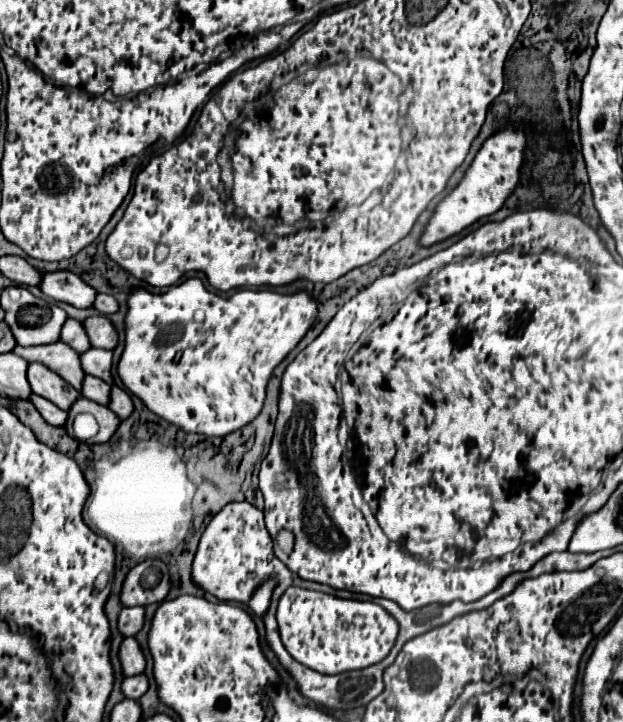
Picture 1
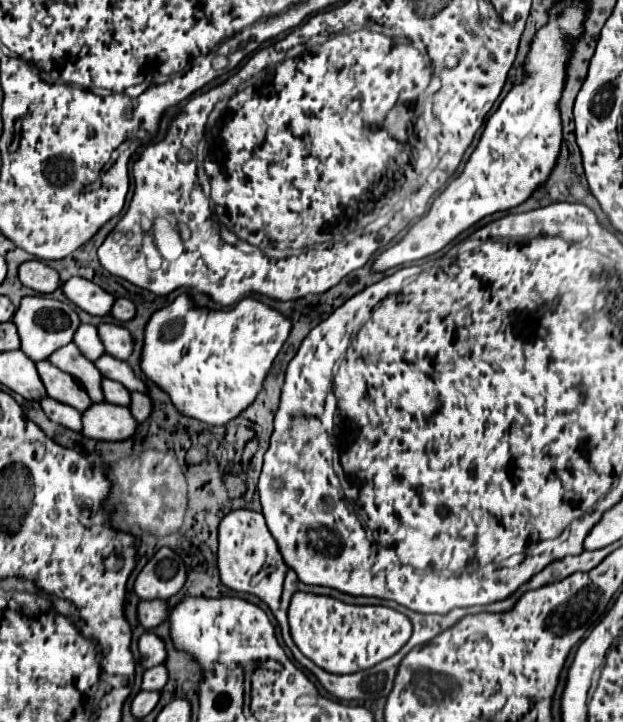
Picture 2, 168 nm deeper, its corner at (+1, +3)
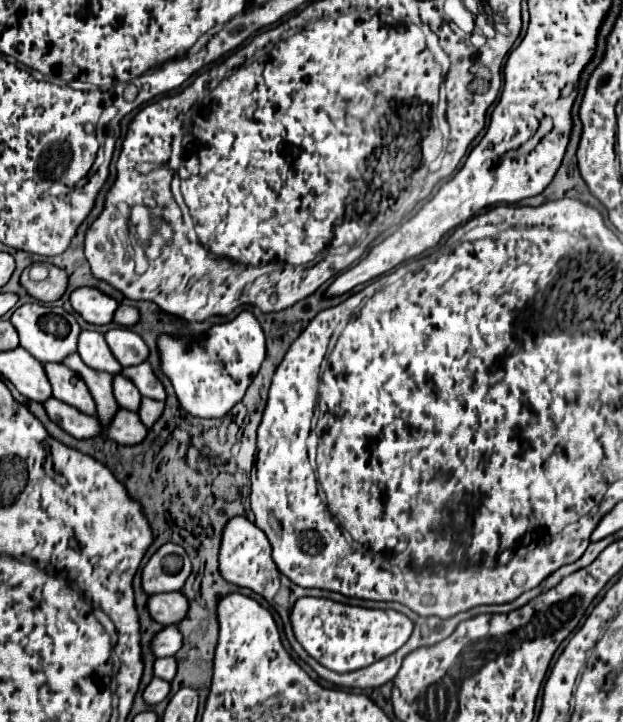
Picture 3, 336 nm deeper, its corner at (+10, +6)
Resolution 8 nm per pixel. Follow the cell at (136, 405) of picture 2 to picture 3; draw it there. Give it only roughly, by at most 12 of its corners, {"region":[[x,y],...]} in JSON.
{"region":[[142,398],[138,416],[150,428],[164,410],[164,402]]}

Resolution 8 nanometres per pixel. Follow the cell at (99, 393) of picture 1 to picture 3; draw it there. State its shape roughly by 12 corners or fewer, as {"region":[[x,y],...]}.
{"region":[[114,376],[114,398],[136,412],[142,396],[128,378]]}

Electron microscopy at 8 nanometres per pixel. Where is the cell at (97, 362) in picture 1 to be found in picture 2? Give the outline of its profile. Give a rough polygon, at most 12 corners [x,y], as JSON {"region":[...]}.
{"region":[[105,355],[103,377],[123,383],[129,391],[147,393],[147,383],[125,361]]}

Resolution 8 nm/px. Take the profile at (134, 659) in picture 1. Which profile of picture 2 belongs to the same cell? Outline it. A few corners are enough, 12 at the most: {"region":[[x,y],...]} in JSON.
{"region":[[155,633],[141,635],[145,669],[167,659],[165,643]]}

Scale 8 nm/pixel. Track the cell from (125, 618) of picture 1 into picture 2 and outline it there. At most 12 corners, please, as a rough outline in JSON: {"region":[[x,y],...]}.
{"region":[[163,599],[141,601],[139,621],[153,629],[169,619],[169,603]]}

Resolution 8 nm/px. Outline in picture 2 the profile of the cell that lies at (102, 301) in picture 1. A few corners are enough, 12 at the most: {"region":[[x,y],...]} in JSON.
{"region":[[117,299],[111,315],[117,321],[135,317],[135,305],[129,299]]}

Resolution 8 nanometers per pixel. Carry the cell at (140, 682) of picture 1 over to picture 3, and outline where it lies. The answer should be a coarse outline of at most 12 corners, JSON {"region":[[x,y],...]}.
{"region":[[158,658],[154,676],[170,682],[176,674],[174,658]]}

